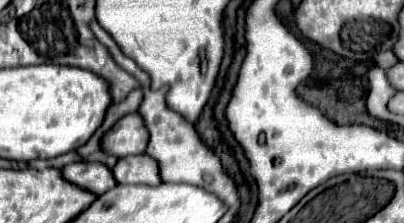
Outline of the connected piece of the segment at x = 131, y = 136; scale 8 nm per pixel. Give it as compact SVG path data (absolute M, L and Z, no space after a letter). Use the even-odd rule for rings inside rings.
M131 113L119 119L99 141L99 147L107 155L115 155L117 159L127 155L143 153L143 143L147 141L147 133L143 131L143 123L139 123L139 115Z

